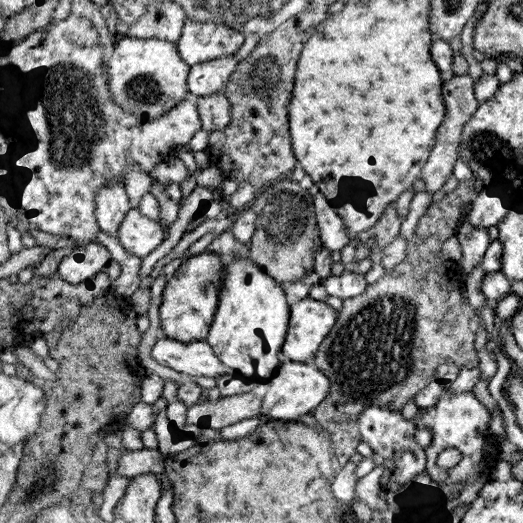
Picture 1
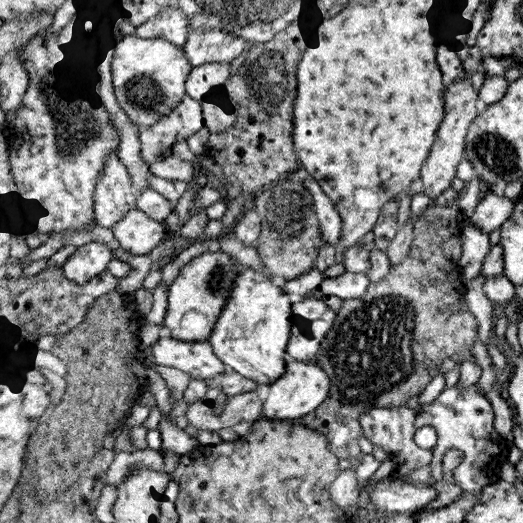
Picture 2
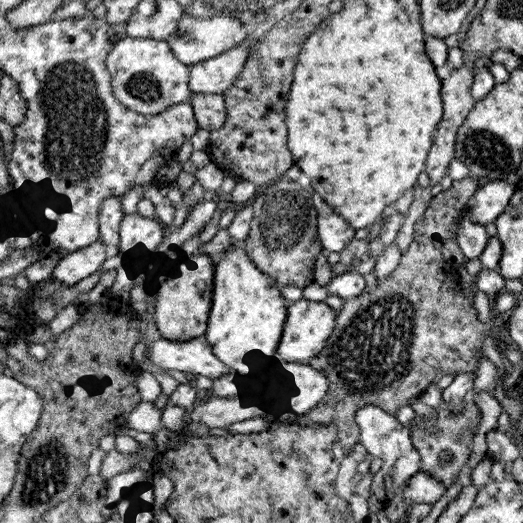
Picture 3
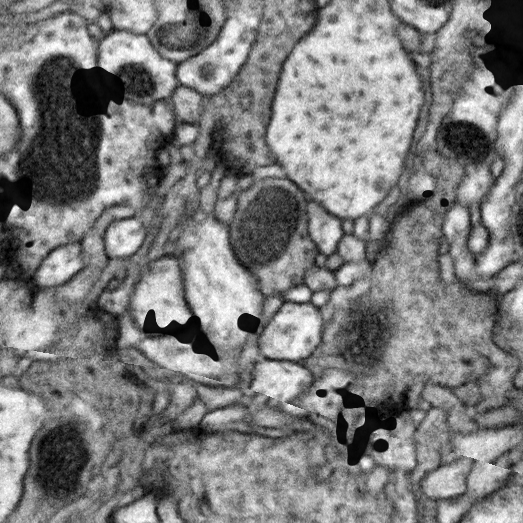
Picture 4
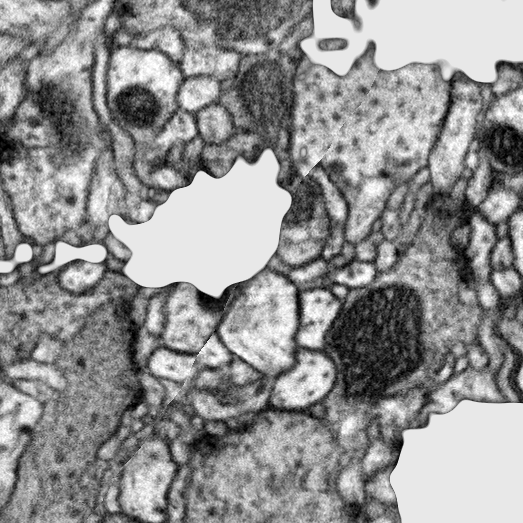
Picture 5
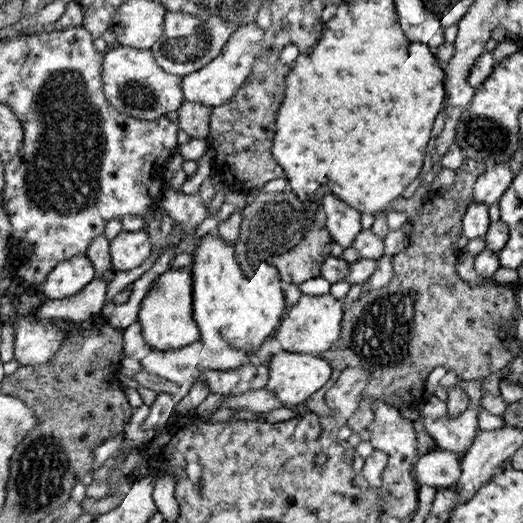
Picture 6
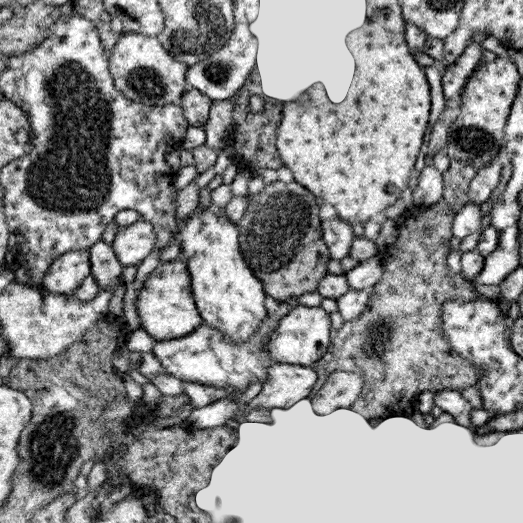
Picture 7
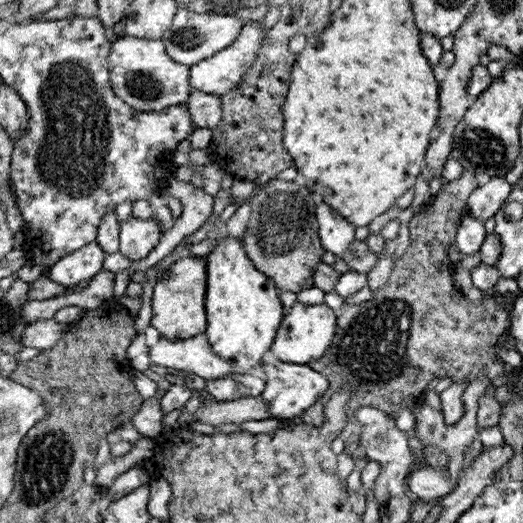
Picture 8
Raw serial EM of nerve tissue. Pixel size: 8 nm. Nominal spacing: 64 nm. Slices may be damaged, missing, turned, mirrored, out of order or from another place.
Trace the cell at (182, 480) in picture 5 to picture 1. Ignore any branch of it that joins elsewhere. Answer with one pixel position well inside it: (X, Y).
(166, 522)

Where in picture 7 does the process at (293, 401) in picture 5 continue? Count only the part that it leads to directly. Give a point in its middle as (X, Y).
(287, 385)

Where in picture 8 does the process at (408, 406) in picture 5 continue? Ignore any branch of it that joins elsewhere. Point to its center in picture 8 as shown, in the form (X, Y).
(382, 441)

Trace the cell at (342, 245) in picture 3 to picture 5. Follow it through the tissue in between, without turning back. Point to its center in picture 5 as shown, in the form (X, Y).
(336, 205)

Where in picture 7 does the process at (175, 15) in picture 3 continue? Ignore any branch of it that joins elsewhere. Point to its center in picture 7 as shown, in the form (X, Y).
(136, 5)

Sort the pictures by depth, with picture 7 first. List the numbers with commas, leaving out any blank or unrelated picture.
7, 4, 6, 8, 3, 1, 2, 5

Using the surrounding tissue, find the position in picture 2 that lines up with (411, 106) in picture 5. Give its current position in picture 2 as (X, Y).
(405, 117)

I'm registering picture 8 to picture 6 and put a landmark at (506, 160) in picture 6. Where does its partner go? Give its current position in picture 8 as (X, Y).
(499, 171)

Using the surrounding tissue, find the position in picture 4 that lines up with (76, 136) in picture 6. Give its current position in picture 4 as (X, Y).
(72, 121)

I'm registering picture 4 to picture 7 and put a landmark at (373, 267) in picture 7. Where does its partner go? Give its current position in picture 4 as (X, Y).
(362, 263)

